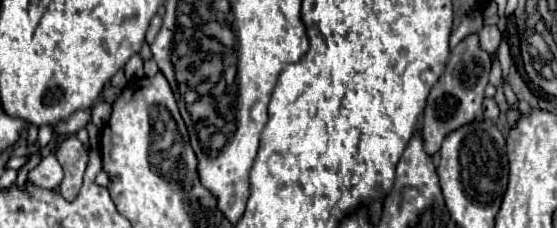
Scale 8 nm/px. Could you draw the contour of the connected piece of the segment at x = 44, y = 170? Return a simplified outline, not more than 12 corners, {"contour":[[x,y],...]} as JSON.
{"contour":[[54,153],[42,159],[28,181],[42,189],[58,189],[62,167]]}

